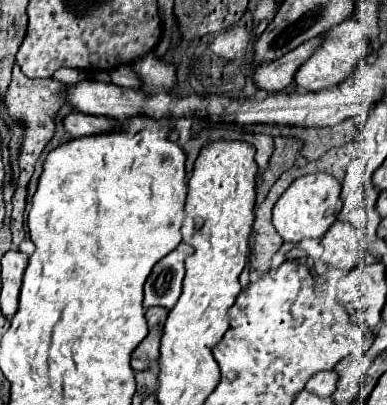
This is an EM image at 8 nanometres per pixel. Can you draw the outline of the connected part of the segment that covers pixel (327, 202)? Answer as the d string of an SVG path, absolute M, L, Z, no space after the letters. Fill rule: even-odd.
M327 173L299 177L287 187L287 191L275 203L273 227L287 243L299 243L303 239L321 239L333 225L333 221L337 221L337 213L341 209L339 195L341 195L341 183Z

